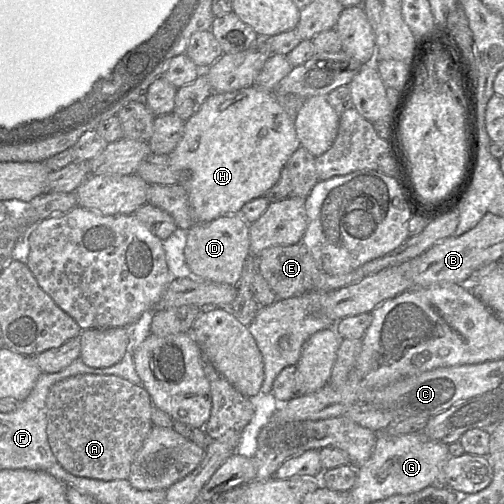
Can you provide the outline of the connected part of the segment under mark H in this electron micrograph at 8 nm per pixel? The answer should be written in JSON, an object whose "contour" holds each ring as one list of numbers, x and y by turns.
{"contour":[[255,85,226,93,211,93,198,111,185,121,183,136,168,155,178,170,188,170,190,178,180,182,188,193,195,222,205,223,240,211,247,202,264,196,279,180,282,169,300,147,294,122,276,100,273,91]]}

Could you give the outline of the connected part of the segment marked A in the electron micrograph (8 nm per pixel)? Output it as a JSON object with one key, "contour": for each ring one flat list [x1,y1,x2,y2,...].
{"contour":[[76,375,51,387,46,406,48,442,64,470,103,481,128,479,134,458,153,427,152,401,142,386,114,375]]}

